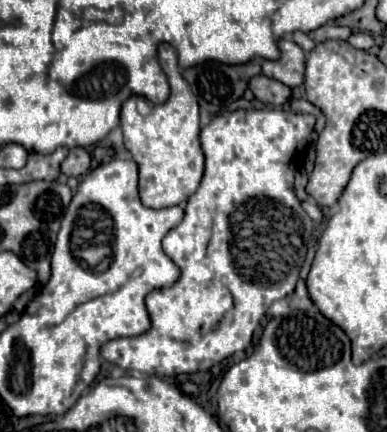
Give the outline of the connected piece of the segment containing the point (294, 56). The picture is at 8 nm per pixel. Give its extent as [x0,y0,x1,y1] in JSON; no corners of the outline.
[262,40,306,88]

